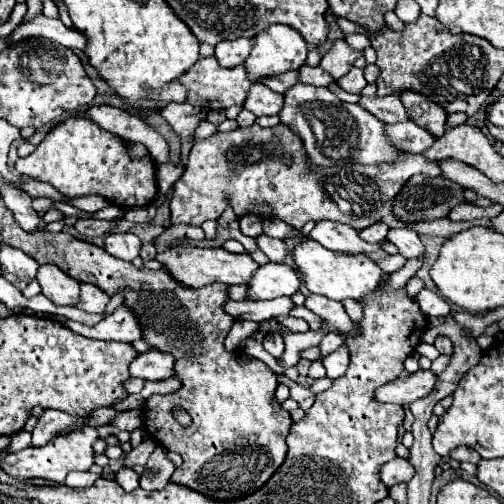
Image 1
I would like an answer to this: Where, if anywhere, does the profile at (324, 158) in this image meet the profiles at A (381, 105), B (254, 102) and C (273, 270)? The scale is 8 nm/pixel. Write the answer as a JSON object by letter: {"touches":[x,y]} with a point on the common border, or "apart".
{"A":{"touches":[371,113]},"B":{"touches":[283,103]},"C":"apart"}

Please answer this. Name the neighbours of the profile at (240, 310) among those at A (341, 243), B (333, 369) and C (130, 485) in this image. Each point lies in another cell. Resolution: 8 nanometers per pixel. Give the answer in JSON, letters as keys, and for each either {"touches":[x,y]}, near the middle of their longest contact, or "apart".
{"A":"apart","B":"apart","C":"apart"}

